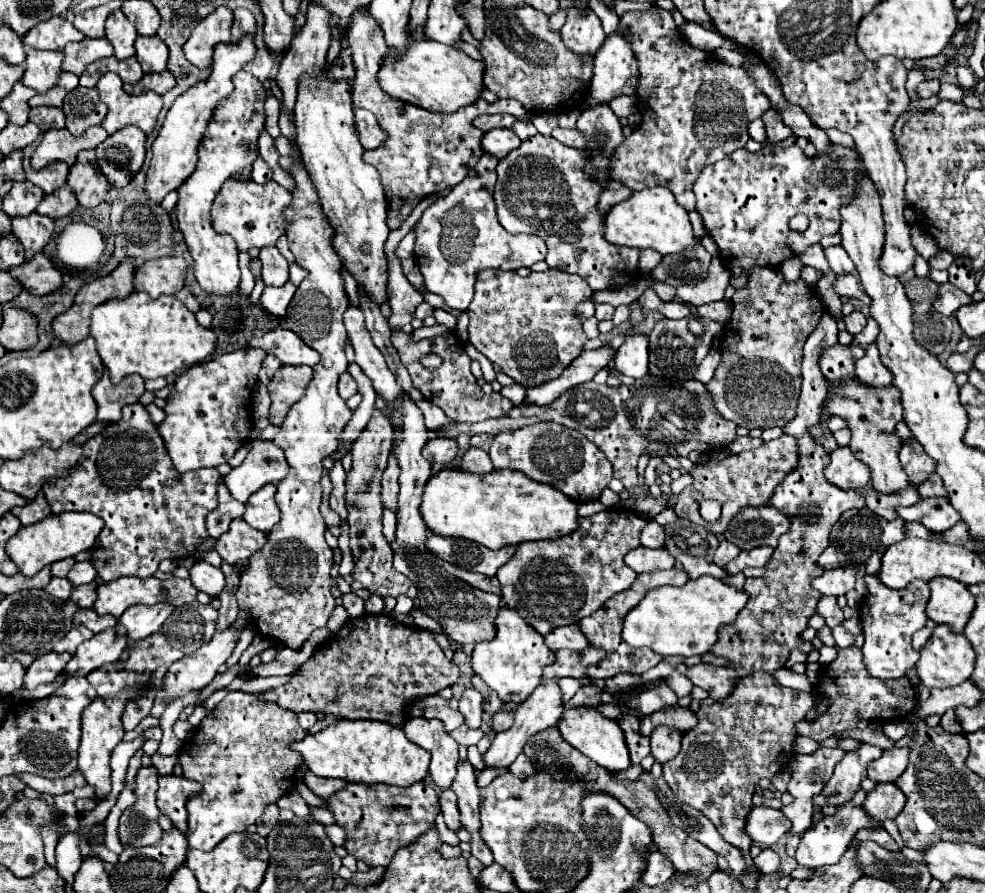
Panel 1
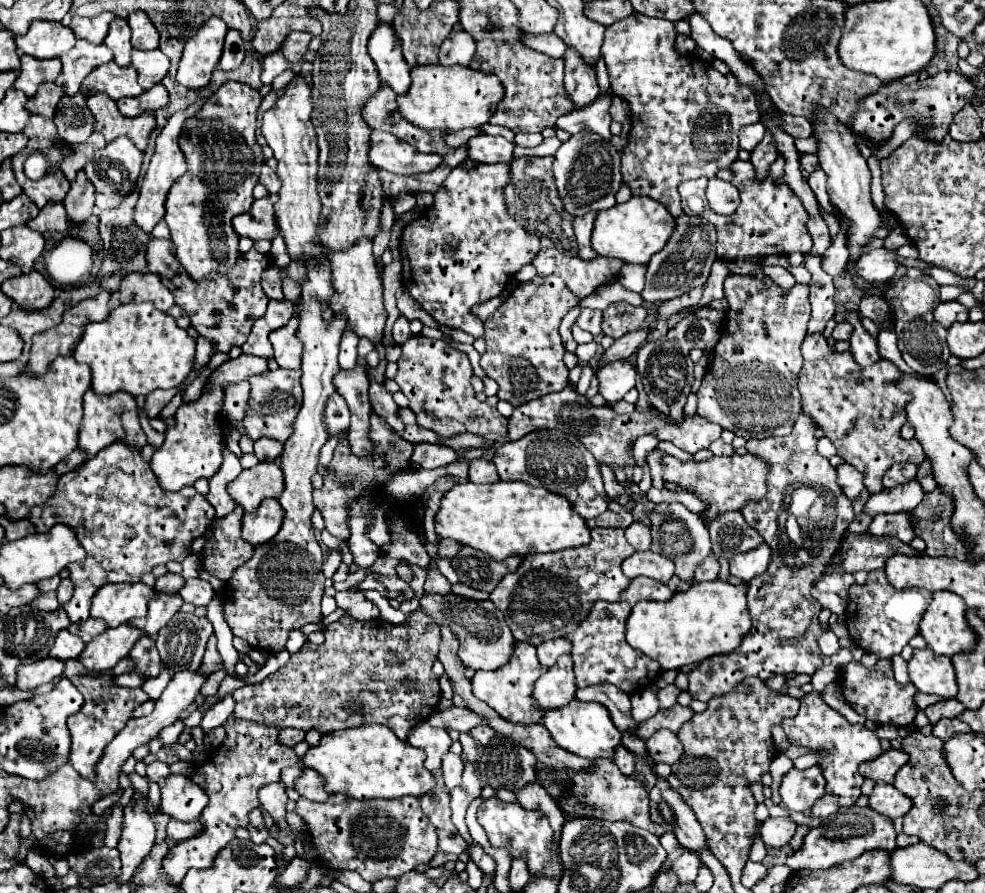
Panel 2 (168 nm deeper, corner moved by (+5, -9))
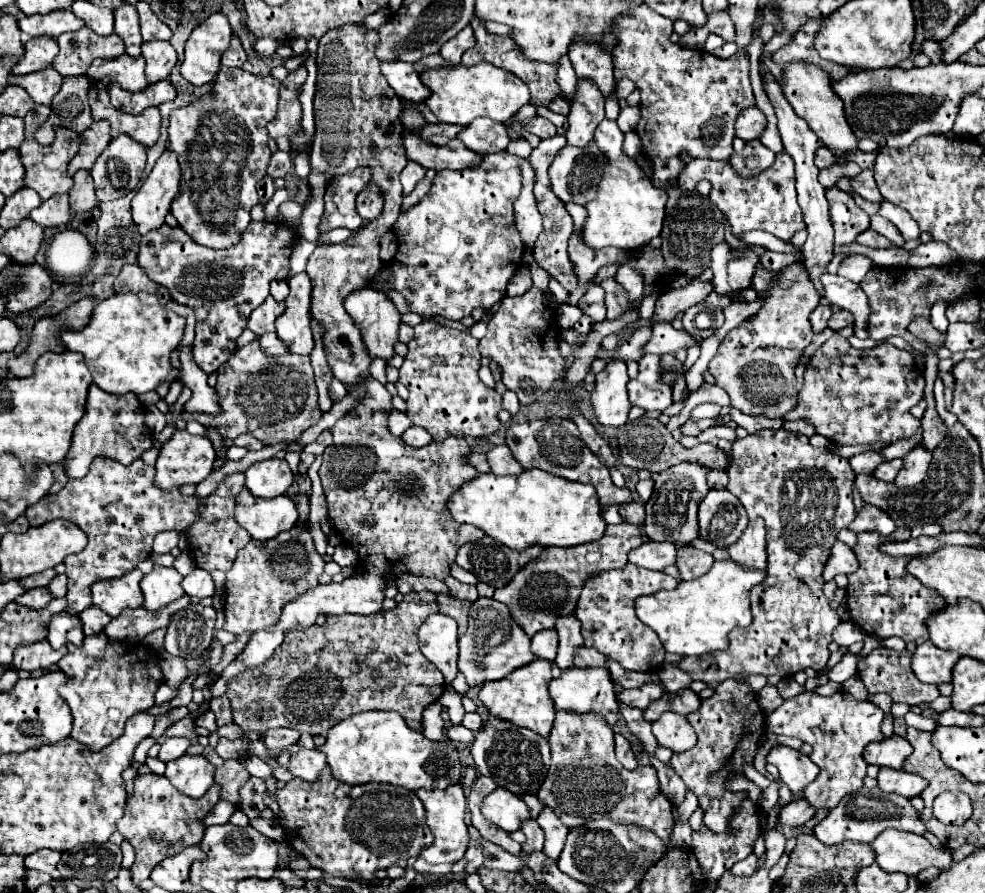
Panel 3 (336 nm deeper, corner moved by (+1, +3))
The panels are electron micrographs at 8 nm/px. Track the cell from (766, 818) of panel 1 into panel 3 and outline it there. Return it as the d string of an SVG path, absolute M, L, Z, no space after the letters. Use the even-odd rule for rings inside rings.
M798 798L798 800L792 800L790 804L786 804L782 810L780 810L780 816L778 816L778 824L782 826L802 826L806 820L810 820L814 816L814 808L810 808L810 804L806 804L804 798Z

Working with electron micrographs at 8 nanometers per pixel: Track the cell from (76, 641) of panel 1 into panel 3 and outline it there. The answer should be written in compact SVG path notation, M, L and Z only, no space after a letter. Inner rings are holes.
M60 612L52 616L48 624L48 642L56 650L66 644L82 646L84 632L82 632L82 622L78 620L78 616L70 616L68 612Z

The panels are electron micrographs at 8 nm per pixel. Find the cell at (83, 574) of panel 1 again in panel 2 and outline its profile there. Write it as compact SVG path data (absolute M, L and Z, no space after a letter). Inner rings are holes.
M64 578L56 590L56 596L58 596L58 602L60 604L66 604L70 598L72 598L72 592L74 592L74 586L72 586L72 580L70 578Z

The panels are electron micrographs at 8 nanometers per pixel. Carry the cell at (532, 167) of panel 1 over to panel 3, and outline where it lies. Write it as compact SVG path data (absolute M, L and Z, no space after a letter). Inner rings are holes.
M552 136L552 138L546 138L546 140L540 140L540 144L532 150L528 162L532 164L534 168L534 196L536 196L536 206L538 206L538 212L542 214L544 218L544 230L542 234L538 236L536 244L534 244L534 258L538 262L538 266L542 266L552 278L556 278L568 292L576 290L578 286L578 276L574 274L572 270L572 260L568 256L568 238L574 230L574 222L572 222L572 216L566 212L564 204L558 200L558 196L552 192L552 186L550 186L550 178L548 178L548 166L552 164L554 156L556 156L556 150L562 148L566 144L566 138L564 136Z

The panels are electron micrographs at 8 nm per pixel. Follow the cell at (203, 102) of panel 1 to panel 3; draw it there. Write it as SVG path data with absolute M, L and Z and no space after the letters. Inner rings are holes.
M164 150L156 160L146 182L132 198L132 220L140 234L146 234L164 224L170 212L170 202L178 194L180 164L172 150Z

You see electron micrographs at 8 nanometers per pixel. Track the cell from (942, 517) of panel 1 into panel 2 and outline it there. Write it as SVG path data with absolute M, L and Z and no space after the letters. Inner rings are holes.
M904 512L874 516L874 520L868 526L868 532L870 532L870 536L890 536L890 538L898 538L898 540L902 540L906 544L914 538L914 530L912 530L910 516L904 514Z

